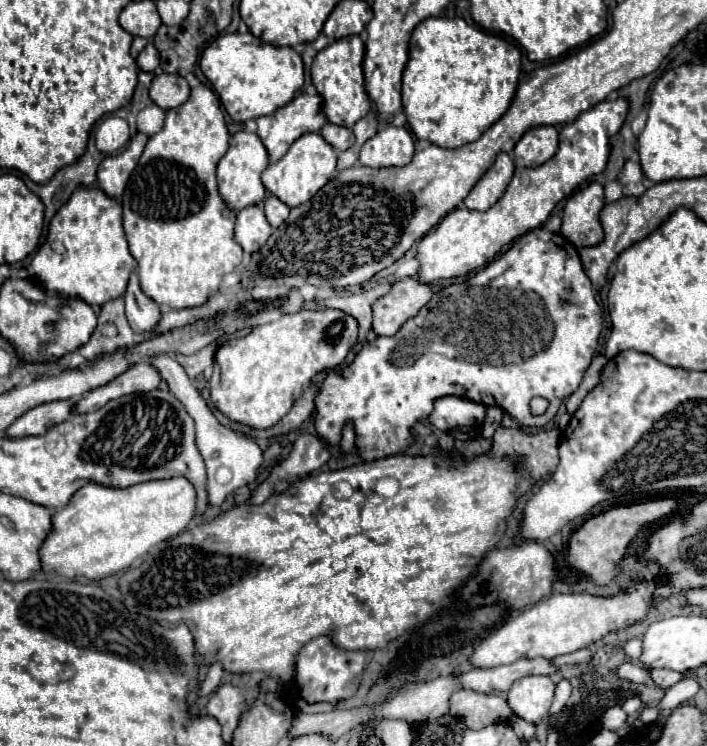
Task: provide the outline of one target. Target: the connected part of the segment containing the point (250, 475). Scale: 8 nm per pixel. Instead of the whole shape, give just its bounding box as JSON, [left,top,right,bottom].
[151,355,263,507]

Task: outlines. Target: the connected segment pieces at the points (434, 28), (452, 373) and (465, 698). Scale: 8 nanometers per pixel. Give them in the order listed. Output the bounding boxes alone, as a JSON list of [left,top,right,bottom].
[[403,17,521,149],[315,227,601,461],[449,689,513,729]]

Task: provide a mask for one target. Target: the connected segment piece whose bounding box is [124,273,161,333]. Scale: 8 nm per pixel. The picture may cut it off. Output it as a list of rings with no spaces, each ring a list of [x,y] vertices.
[[[131,273],[124,300],[127,319],[129,319],[129,325],[133,327],[133,331],[143,333],[143,331],[151,331],[157,325],[157,321],[161,317],[159,305],[141,291],[137,273]]]

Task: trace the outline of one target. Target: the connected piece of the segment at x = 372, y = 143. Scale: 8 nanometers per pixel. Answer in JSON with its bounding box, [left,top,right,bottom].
[359,125,415,169]

